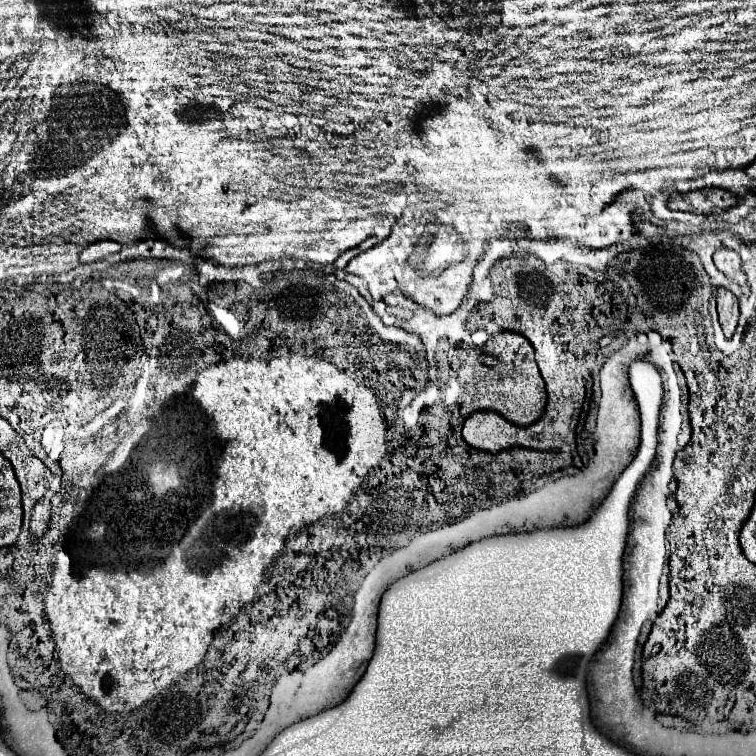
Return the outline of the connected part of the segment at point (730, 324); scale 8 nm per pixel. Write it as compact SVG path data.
M719 289L717 311L719 311L719 323L723 327L723 333L727 339L731 339L739 321L739 305L737 305L737 299L727 289Z

